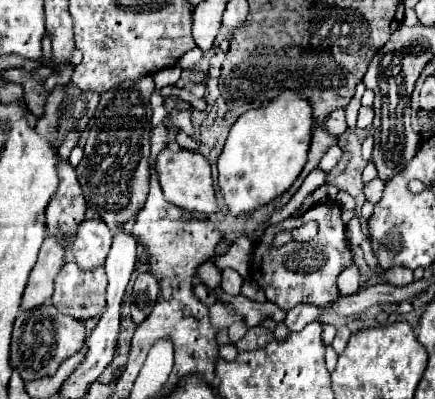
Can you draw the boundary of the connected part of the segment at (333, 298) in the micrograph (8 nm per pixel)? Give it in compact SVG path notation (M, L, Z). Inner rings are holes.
M322 203L308 209L302 217L290 217L278 225L266 229L262 241L256 245L250 263L250 279L262 287L266 299L280 309L292 309L294 305L308 303L316 307L328 307L340 299L336 279L352 265L352 251L346 239L346 225L340 219L340 207L336 203ZM308 221L318 223L318 235L310 241L290 239L282 247L274 247L274 237L280 231L292 231Z

